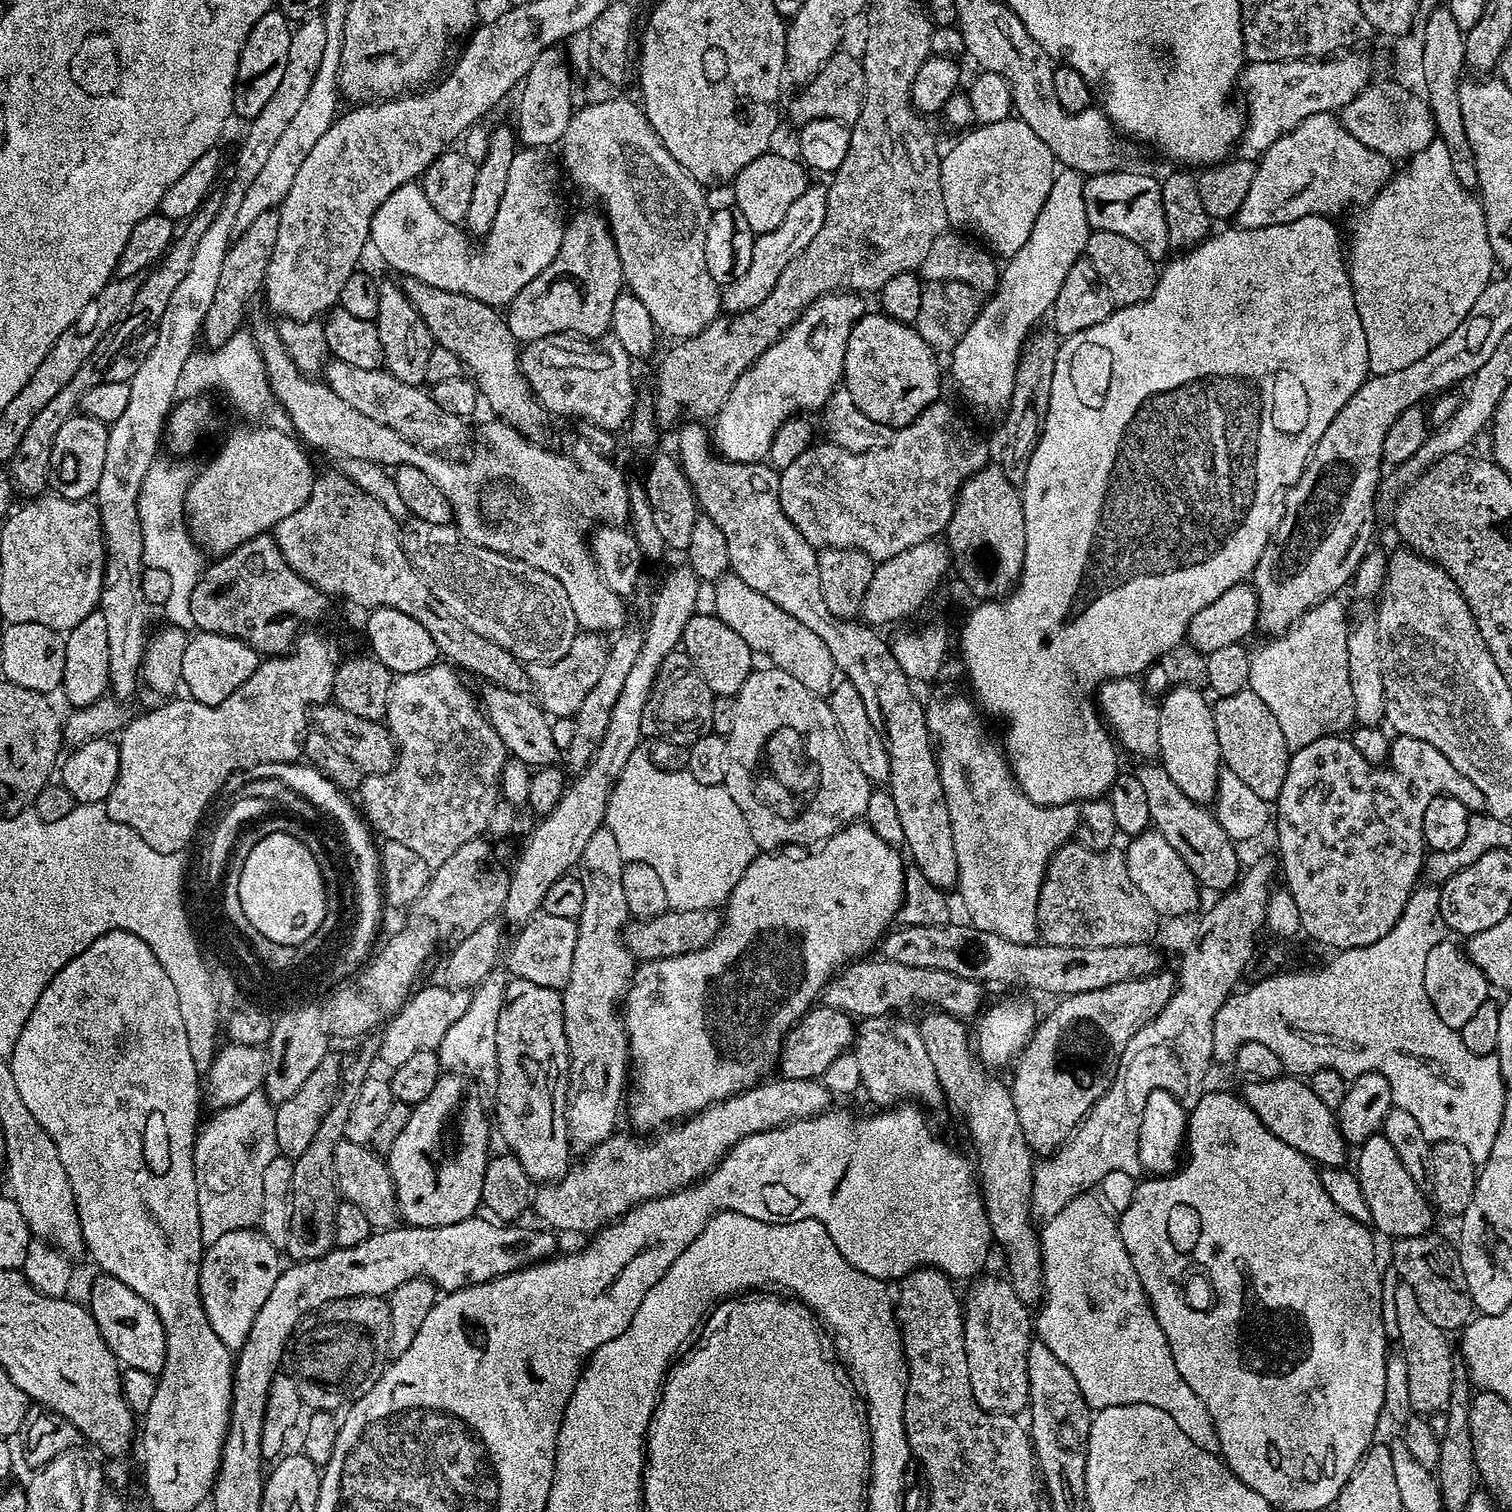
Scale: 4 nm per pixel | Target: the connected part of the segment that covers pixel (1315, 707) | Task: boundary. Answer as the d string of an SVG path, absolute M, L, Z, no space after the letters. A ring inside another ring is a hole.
M1323 600L1293 628L1269 639L1272 641L1252 655L1249 688L1270 707L1292 752L1355 719L1347 644L1350 621L1339 600Z

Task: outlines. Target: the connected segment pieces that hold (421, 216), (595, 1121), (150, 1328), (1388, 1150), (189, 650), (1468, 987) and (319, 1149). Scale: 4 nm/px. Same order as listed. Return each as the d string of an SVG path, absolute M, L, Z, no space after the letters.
M527 146L516 151L514 162L510 162L510 178L506 178L506 194L502 194L502 206L498 206L498 214L494 214L490 230L479 241L480 252L472 248L473 241L463 227L442 218L442 214L438 214L438 210L430 206L430 198L426 198L423 187L416 182L393 189L376 207L368 231L371 247L376 247L377 254L394 271L400 272L401 277L418 278L420 282L427 282L430 286L466 294L478 302L486 302L491 308L503 309L512 303L518 290L522 290L526 282L538 278L538 274L542 274L542 270L546 270L550 262L554 262L554 254L558 254L558 246L562 246L565 221L560 220L556 172L546 153L547 151L539 148Z
M602 826L595 834L591 835L590 842L586 842L586 850L582 850L579 867L584 868L582 879L584 881L584 901L582 902L582 914L575 921L577 928L577 941L574 943L573 966L570 968L569 981L562 989L562 1014L566 1026L566 1038L568 1039L568 1097L566 1098L566 1118L568 1119L568 1142L571 1151L576 1154L587 1154L593 1148L597 1148L606 1138L610 1138L617 1131L616 1119L622 1116L622 1105L626 1100L626 1079L630 1074L630 1057L628 1054L628 1030L624 1026L624 1018L618 1002L623 1001L634 971L634 957L624 945L623 931L625 924L630 919L630 913L626 906L626 890L622 890L622 870L626 861L618 850L617 839L608 827Z
M107 1274L97 1277L88 1292L86 1307L106 1346L124 1368L159 1374L166 1363L166 1332L162 1326L162 1318L158 1318L158 1310L154 1310L154 1306L146 1302L146 1298L134 1294L130 1286L118 1282L118 1278Z
M1383 1134L1366 1138L1359 1147L1360 1153L1356 1156L1354 1171L1362 1186L1366 1206L1370 1206L1371 1227L1377 1233L1385 1232L1391 1238L1425 1235L1431 1229L1428 1227L1432 1224L1434 1208L1425 1189L1416 1184L1410 1174L1406 1174L1406 1166L1402 1166L1398 1150L1394 1150L1394 1146L1386 1142Z
M197 631L195 635L189 639L182 654L180 680L188 687L187 695L191 699L203 704L217 704L230 698L230 694L234 694L234 690L238 690L238 686L242 686L242 682L254 674L262 657L246 642L233 636L202 631Z
M1451 939L1440 940L1438 946L1426 954L1424 985L1438 1018L1442 1018L1446 1026L1459 1030L1466 1026L1466 1022L1470 1022L1471 1016L1478 1011L1478 1006L1490 999L1490 985L1467 951L1461 945L1459 948Z
M356 1056L345 1063L342 1068L342 1087L332 1101L332 1105L322 1118L314 1138L310 1139L306 1150L295 1157L292 1166L292 1195L290 1197L290 1223L288 1228L288 1252L293 1261L317 1260L332 1251L334 1238L334 1222L336 1208L341 1202L341 1195L336 1187L336 1171L334 1170L334 1150L338 1142L344 1139L346 1118L350 1118L350 1106L354 1106L354 1098L358 1098L360 1084L368 1079L372 1060L368 1056Z

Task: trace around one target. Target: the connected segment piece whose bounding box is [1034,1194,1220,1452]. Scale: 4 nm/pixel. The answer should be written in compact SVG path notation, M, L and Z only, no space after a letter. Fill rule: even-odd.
M1095 1195L1076 1196L1069 1204L1062 1206L1062 1210L1058 1210L1058 1214L1054 1214L1039 1229L1038 1235L1040 1238L1040 1255L1044 1257L1044 1290L1042 1303L1038 1308L1040 1313L1035 1313L1034 1316L1034 1332L1043 1344L1050 1346L1054 1358L1058 1358L1058 1362L1062 1362L1062 1366L1066 1366L1066 1370L1070 1370L1070 1374L1074 1374L1074 1378L1078 1382L1078 1390L1082 1390L1089 1408L1099 1410L1110 1406L1122 1406L1123 1404L1158 1406L1158 1410L1166 1410L1166 1414L1170 1414L1170 1418L1174 1418L1174 1422L1178 1422L1178 1430L1182 1430L1186 1434L1186 1438L1190 1438L1190 1442L1194 1442L1194 1446L1202 1446L1207 1452L1216 1452L1220 1443L1214 1422L1210 1418L1206 1406L1198 1398L1198 1394L1194 1394L1194 1390L1190 1390L1190 1386L1186 1386L1186 1382L1178 1374L1178 1366L1174 1366L1174 1358L1170 1354L1166 1334L1162 1334L1162 1326L1158 1326L1158 1318L1154 1318L1154 1310L1148 1305L1148 1299L1142 1290L1142 1282L1138 1278L1138 1270L1134 1270L1134 1262L1130 1262L1130 1254L1126 1254L1120 1225L1114 1219L1113 1213Z

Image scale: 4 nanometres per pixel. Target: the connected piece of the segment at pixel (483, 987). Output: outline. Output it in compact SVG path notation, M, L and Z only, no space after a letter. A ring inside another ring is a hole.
M494 970L480 984L471 989L472 1001L470 1006L466 1006L466 1014L462 1014L462 1018L458 1018L458 1022L454 1022L450 1030L446 1030L446 1038L442 1038L438 1049L439 1055L447 1063L449 1060L452 1063L449 1065L453 1069L467 1070L471 1079L481 1089L495 1089L498 1082L498 1046L496 1045L498 1014L505 1006L504 992L508 988L509 979L507 971Z

